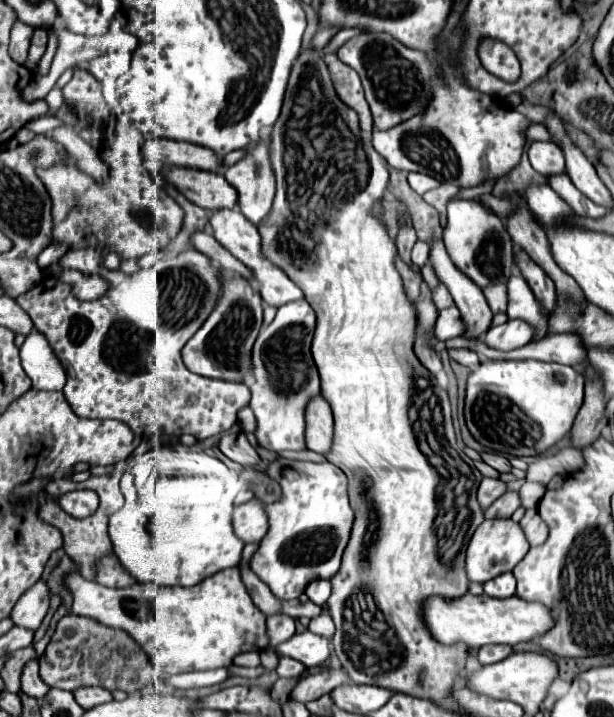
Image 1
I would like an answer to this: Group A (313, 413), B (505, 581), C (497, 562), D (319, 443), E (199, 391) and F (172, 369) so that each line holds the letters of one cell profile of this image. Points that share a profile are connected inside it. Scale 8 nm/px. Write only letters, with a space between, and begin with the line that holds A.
A D
B
C
E F

